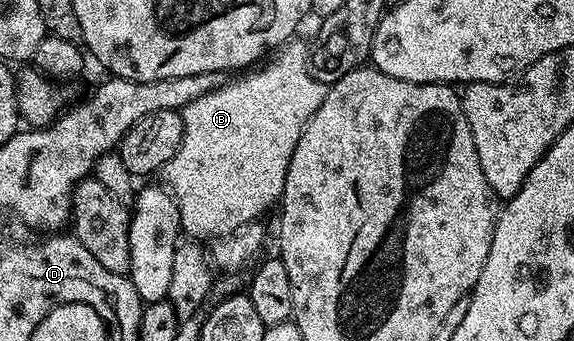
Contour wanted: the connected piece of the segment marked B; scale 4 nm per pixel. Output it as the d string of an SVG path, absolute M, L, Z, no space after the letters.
M297 40L286 41L264 64L246 72L249 73L246 77L234 76L237 77L234 81L233 78L226 80L224 85L187 103L180 110L185 134L175 155L165 165L163 185L173 194L181 228L186 234L190 233L190 238L225 237L245 224L256 222L264 209L280 202L295 143L299 143L299 135L303 135L303 127L309 122L311 115L319 111L327 88L309 73L309 49L306 42L304 45Z

